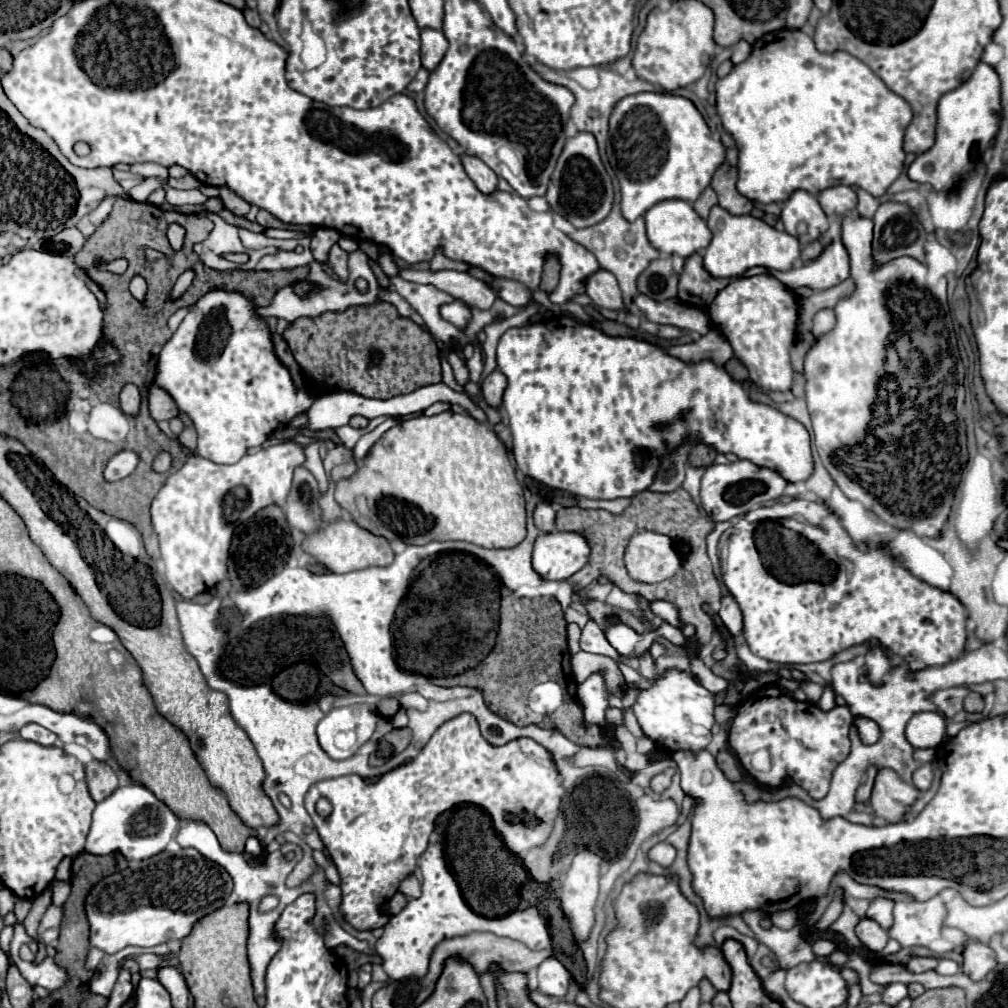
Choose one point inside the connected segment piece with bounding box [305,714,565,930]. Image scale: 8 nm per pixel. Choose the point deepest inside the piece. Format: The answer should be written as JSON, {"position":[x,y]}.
{"position":[377,830]}

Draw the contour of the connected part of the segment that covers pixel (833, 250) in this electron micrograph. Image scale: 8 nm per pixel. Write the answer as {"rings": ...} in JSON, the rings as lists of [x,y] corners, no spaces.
{"rings":[[[833,240],[817,258],[787,272],[773,272],[773,276],[789,288],[805,286],[811,290],[827,290],[849,278],[849,256],[843,242]]]}

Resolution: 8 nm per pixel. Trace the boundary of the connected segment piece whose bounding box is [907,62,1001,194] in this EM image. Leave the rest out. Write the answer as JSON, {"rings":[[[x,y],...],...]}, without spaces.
{"rings":[[[979,64],[969,80],[965,80],[959,88],[947,92],[937,104],[937,140],[935,144],[919,154],[911,166],[907,168],[907,176],[913,182],[929,184],[933,190],[953,194],[961,188],[967,174],[975,172],[975,168],[983,162],[987,148],[991,146],[997,130],[1001,126],[1001,88],[997,72]]]}

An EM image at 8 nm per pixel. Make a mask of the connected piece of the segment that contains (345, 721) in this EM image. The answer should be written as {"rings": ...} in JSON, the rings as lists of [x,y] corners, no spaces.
{"rings":[[[367,704],[333,708],[317,726],[319,746],[329,758],[345,760],[373,736],[377,720],[373,706]]]}

